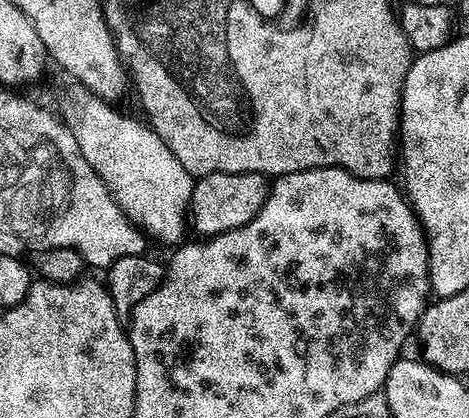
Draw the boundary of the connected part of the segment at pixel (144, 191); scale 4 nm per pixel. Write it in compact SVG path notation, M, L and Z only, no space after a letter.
M71 82L60 101L61 118L72 131L86 162L101 177L115 203L121 207L127 218L150 238L170 245L183 240L184 227L187 228L191 210L195 178L183 168L182 161L170 150L169 146L145 122L140 122L114 109L111 102L97 97L80 83Z

